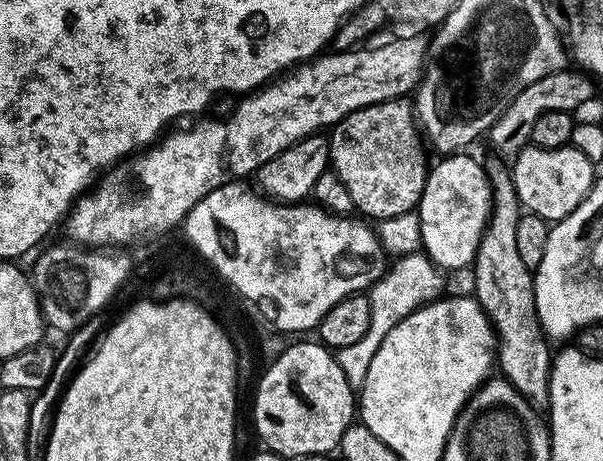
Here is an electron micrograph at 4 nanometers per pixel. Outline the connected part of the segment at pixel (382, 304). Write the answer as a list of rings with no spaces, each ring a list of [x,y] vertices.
[[[422,252],[409,253],[396,258],[384,270],[384,274],[374,285],[371,286],[368,297],[370,299],[370,327],[365,336],[362,336],[357,343],[353,343],[352,347],[345,347],[336,352],[336,361],[343,371],[345,371],[346,381],[350,383],[352,390],[360,390],[368,374],[369,366],[373,361],[373,356],[377,353],[377,348],[381,347],[384,342],[385,335],[389,335],[389,331],[393,329],[402,319],[408,317],[414,310],[420,306],[427,304],[429,301],[436,301],[444,294],[445,281],[444,274],[436,267],[426,254]]]

